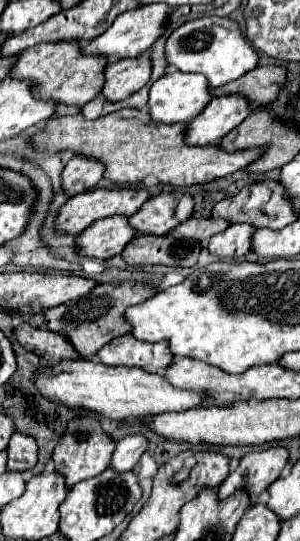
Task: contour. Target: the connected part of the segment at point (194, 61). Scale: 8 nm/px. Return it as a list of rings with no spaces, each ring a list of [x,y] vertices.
[[[204,16],[192,22],[182,24],[174,30],[166,42],[166,58],[180,72],[198,72],[204,74],[212,88],[224,86],[246,72],[254,70],[258,64],[258,52],[244,38],[240,24],[230,18],[220,16]]]

